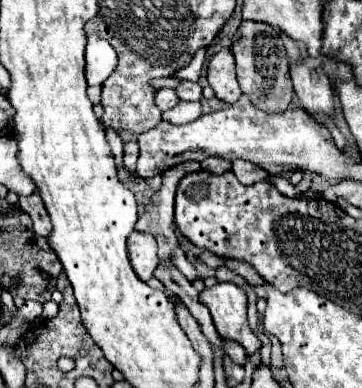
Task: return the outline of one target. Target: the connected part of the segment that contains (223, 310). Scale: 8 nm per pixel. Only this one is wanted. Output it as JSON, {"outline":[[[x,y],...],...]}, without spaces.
{"outline":[[[217,283],[199,295],[211,311],[217,333],[225,341],[237,341],[247,355],[261,349],[261,341],[247,323],[247,295],[235,283]]]}

